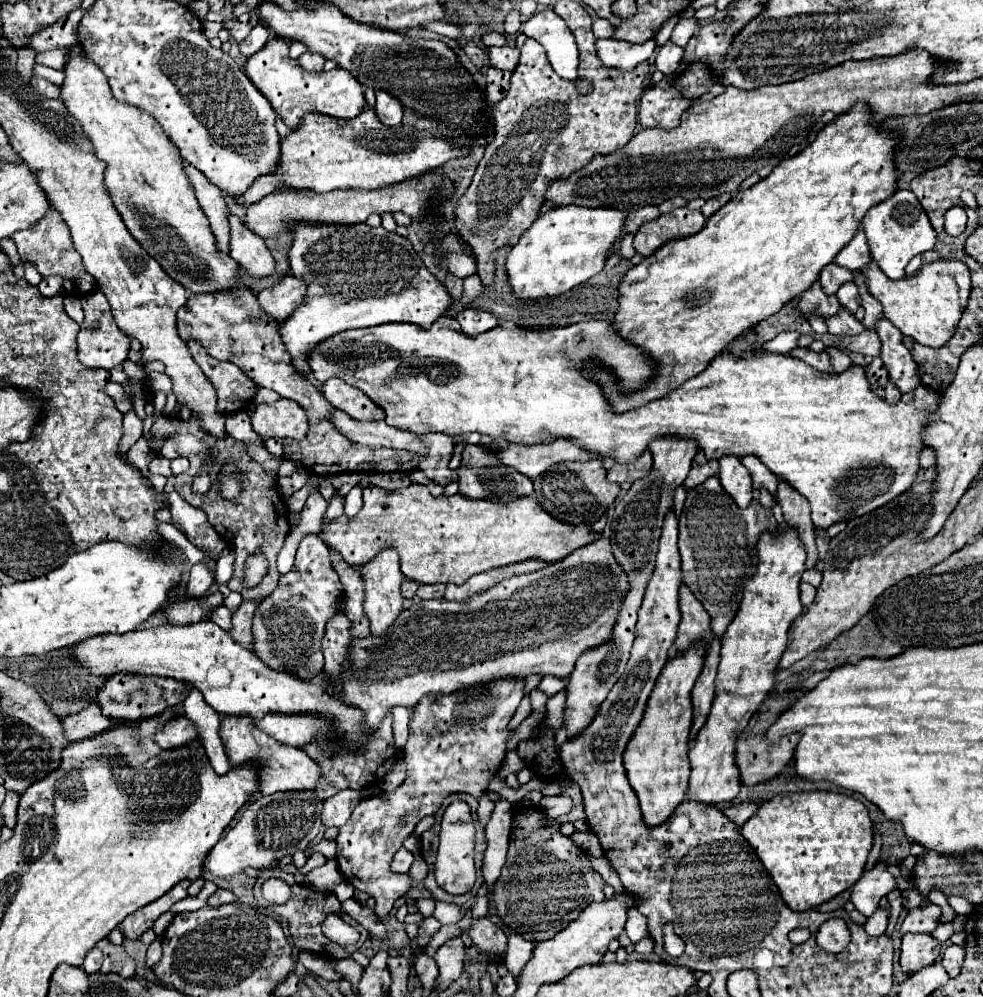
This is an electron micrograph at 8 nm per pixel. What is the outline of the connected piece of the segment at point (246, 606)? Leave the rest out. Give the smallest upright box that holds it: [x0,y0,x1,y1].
[230,600,262,650]

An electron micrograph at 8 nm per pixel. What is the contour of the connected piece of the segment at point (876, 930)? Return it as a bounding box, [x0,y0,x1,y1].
[864,910,888,936]

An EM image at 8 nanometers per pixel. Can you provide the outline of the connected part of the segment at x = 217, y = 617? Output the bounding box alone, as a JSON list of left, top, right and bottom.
[212,606,230,628]

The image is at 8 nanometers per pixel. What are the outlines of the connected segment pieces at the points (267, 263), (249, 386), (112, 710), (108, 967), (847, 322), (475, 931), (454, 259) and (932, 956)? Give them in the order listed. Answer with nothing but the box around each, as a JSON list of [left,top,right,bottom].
[[230,214,276,278],[188,340,258,414],[96,674,186,720],[96,938,136,978],[826,310,866,334],[468,916,506,954],[440,254,476,278],[900,934,940,974]]

